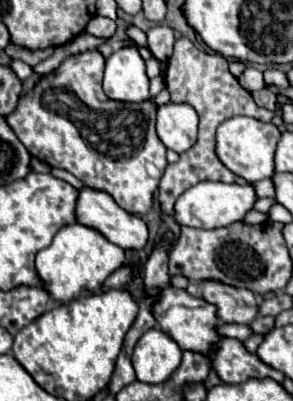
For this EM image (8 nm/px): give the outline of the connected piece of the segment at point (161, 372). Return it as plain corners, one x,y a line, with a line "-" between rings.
149,329
137,341
133,351
133,369
139,381
161,383
167,381
181,365
181,349
159,329

